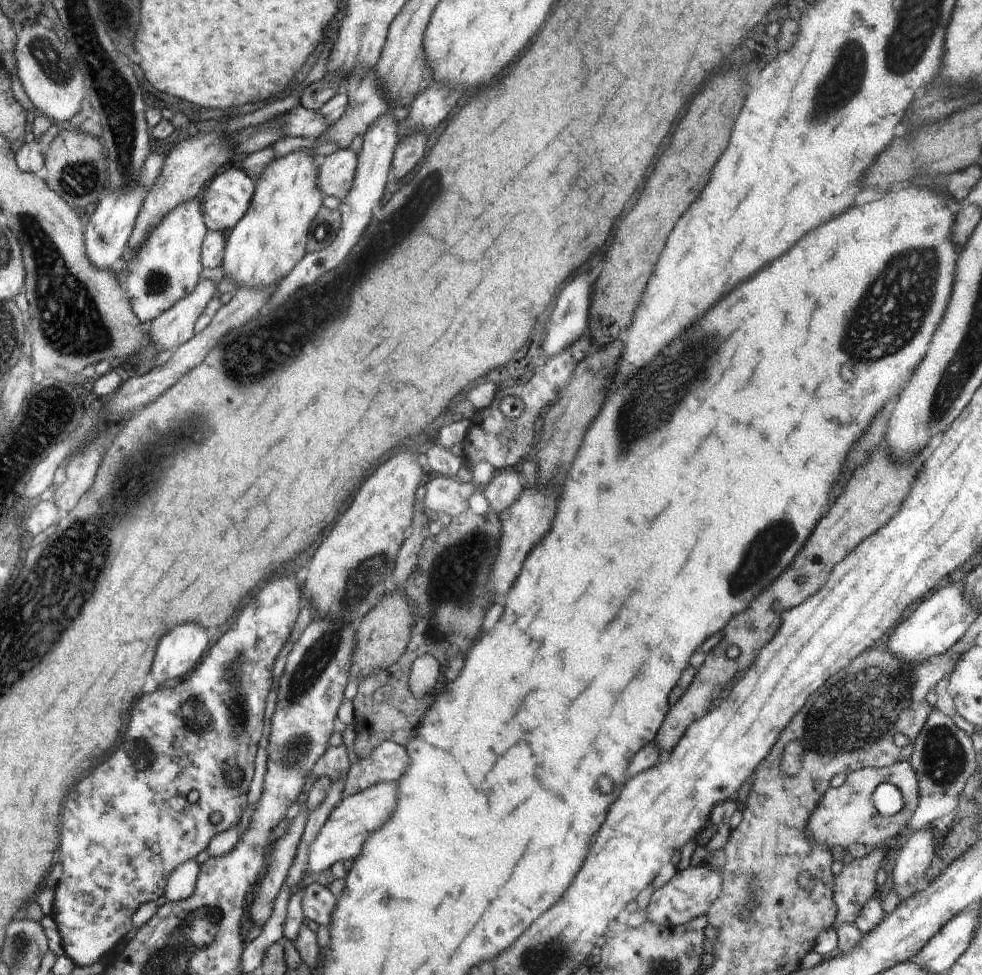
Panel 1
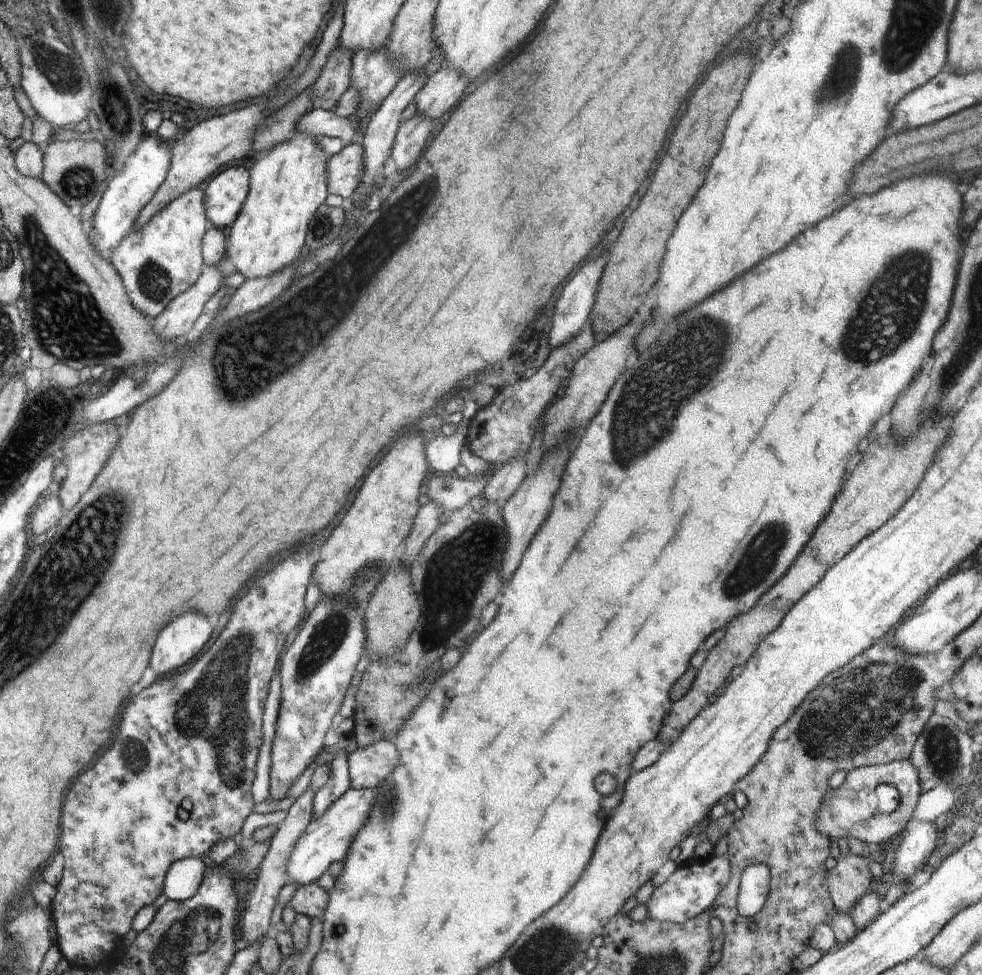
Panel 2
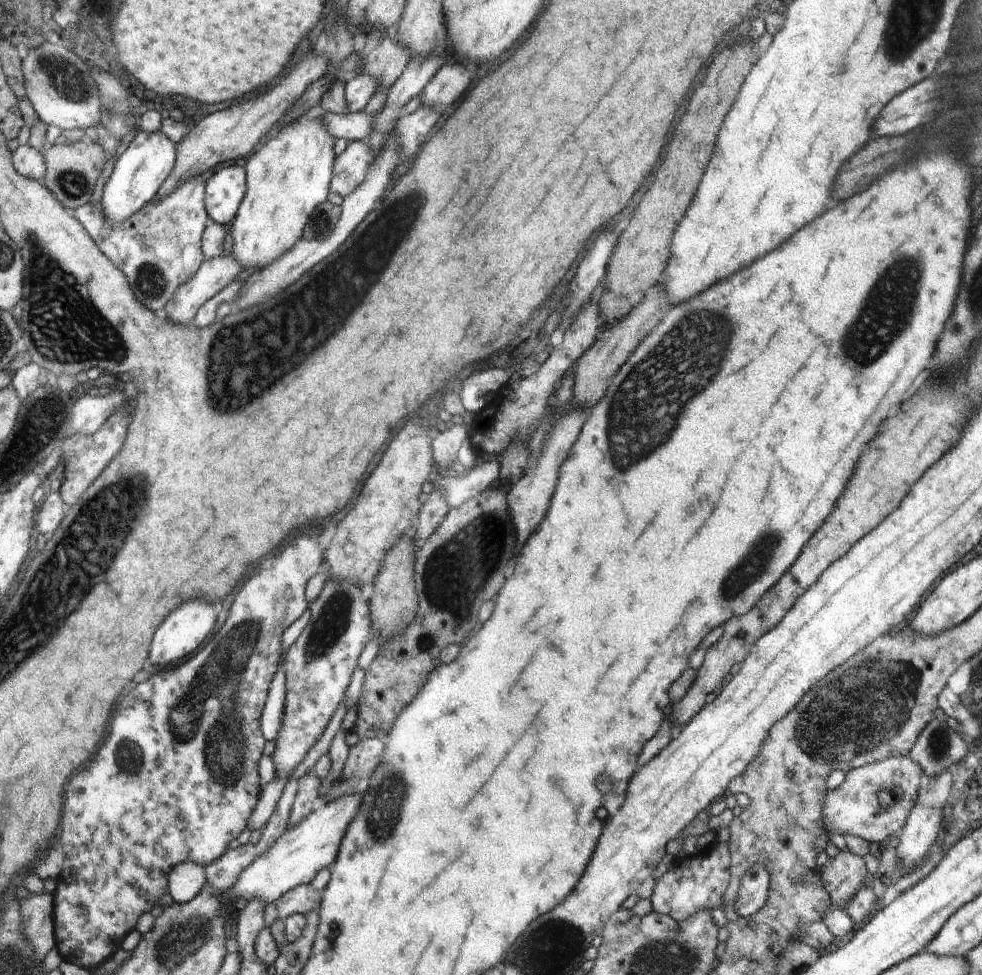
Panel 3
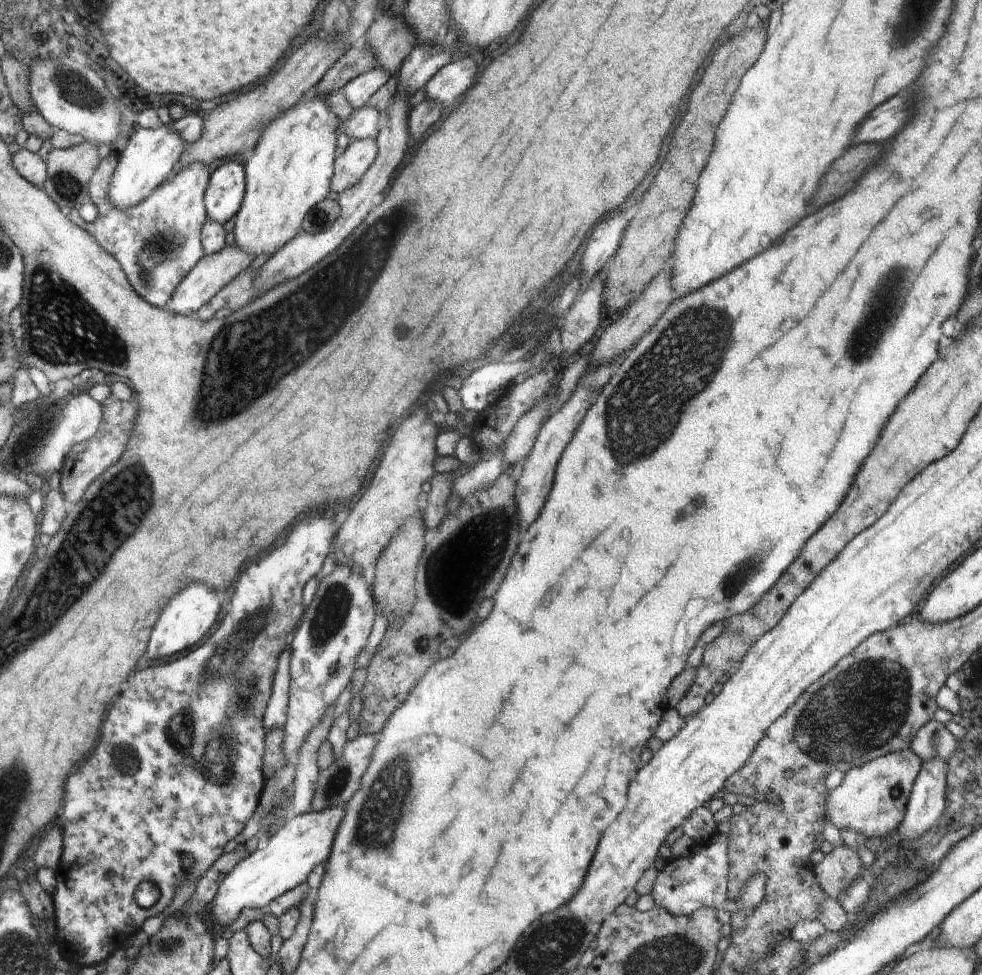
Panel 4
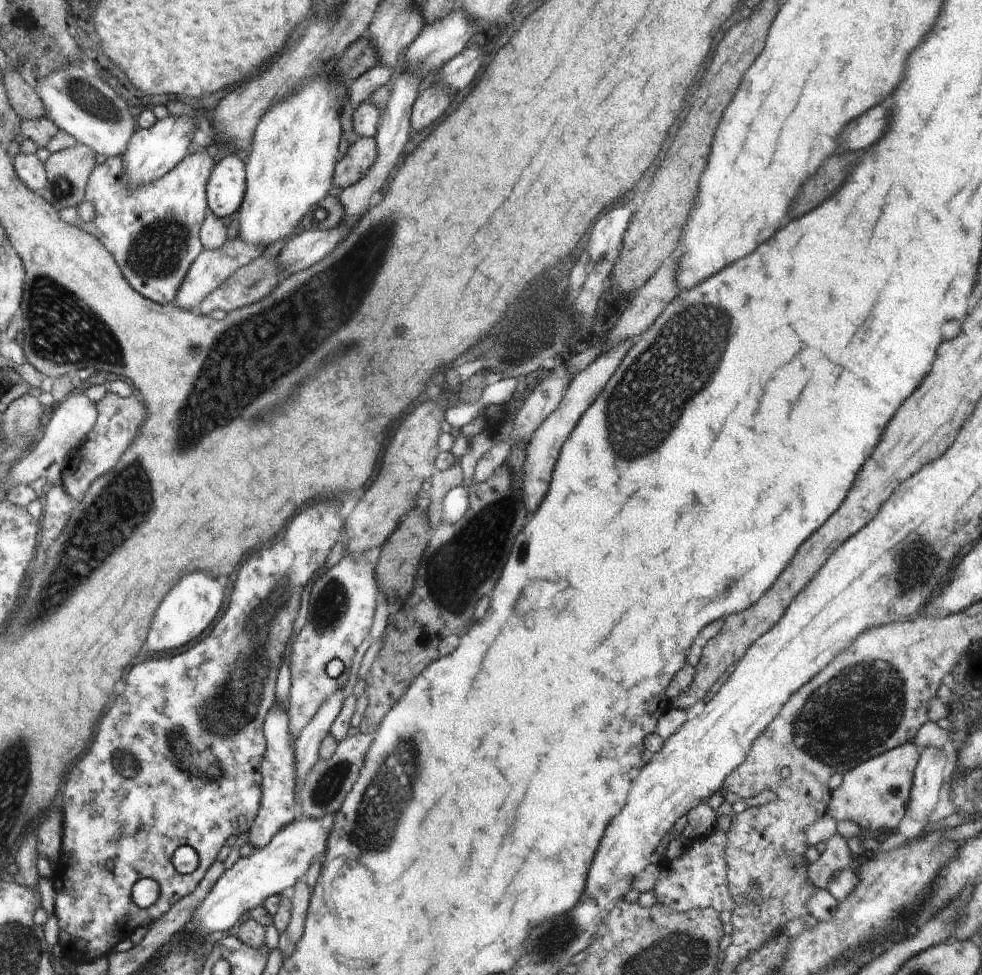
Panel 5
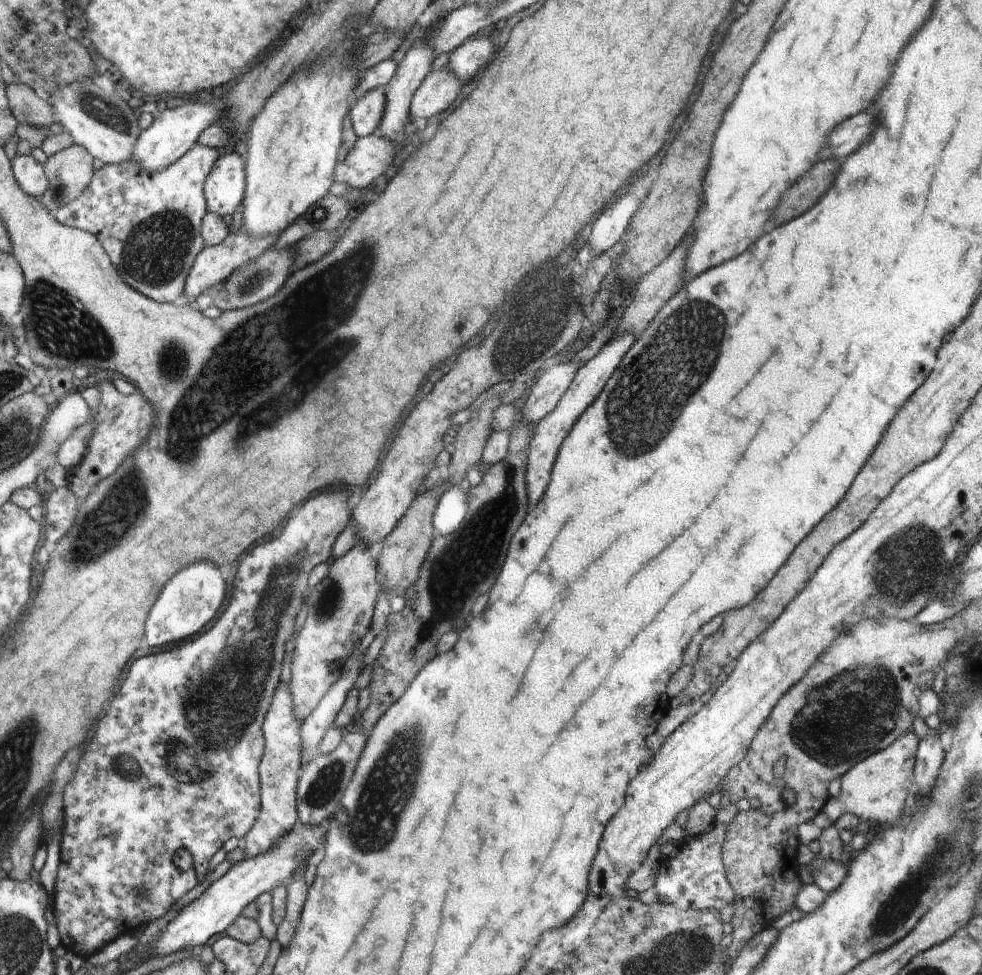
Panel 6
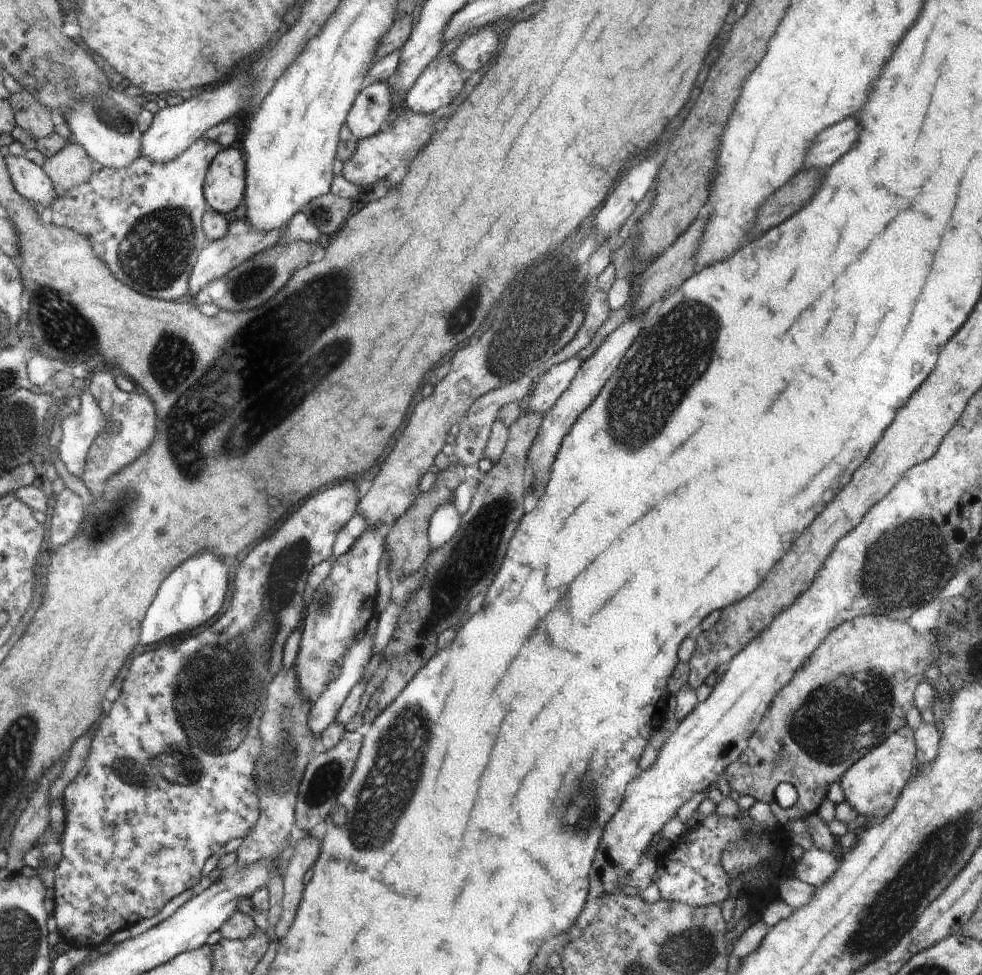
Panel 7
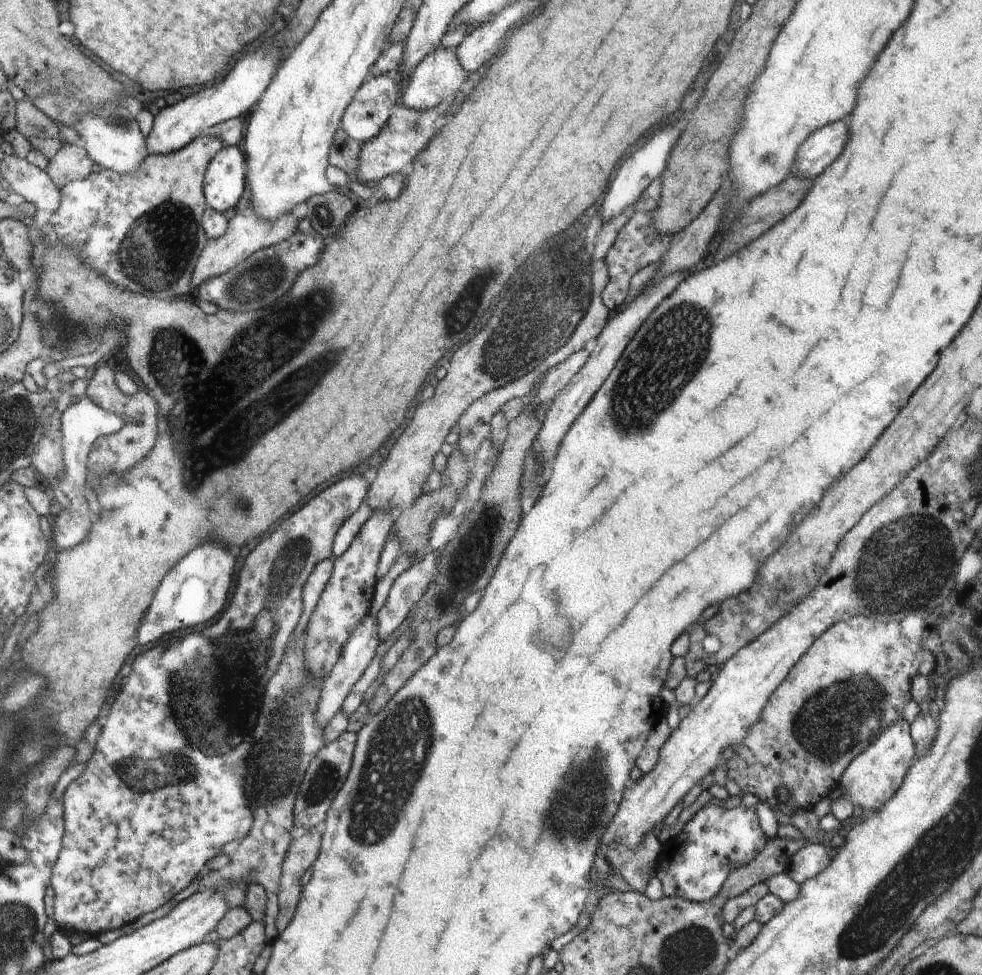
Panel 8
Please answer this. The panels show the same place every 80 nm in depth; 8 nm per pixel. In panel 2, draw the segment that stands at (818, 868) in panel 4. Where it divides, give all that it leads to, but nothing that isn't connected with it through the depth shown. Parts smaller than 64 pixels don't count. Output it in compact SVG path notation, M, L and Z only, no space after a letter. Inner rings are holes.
M850 854L840 858L836 867L828 871L829 891L838 912L850 915L858 899L871 891L871 860L874 857L870 855L861 857Z

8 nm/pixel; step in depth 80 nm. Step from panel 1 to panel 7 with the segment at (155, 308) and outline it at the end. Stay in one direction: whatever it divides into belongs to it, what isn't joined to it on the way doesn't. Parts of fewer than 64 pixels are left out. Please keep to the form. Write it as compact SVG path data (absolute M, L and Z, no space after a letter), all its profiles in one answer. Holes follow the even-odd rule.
M202 138L170 163L155 163L139 156L121 169L103 167L87 183L71 188L62 198L54 200L52 223L87 236L113 275L136 292L165 301L178 300L188 292L188 276L198 262L200 250L206 246L207 238L200 228L202 216L206 216L204 176L220 149L222 146L218 143Z

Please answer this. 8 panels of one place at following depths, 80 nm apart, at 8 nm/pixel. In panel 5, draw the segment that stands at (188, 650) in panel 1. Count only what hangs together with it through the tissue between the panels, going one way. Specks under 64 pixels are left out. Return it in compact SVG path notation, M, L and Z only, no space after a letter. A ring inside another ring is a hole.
M188 574L176 588L172 588L172 596L164 600L164 608L160 608L160 616L156 616L156 624L152 624L152 636L148 636L148 652L170 652L180 650L186 644L198 640L206 628L214 622L218 610L222 606L222 588L216 580L206 574Z

